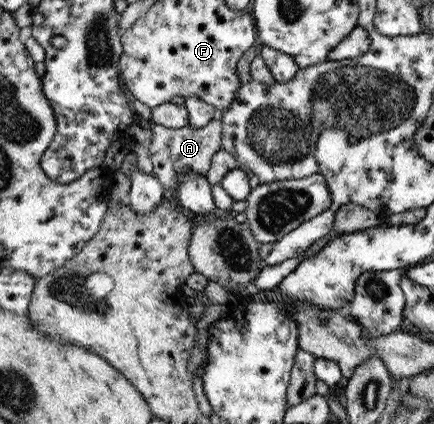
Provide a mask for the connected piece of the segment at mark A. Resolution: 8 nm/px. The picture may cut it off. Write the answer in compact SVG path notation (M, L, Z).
M220 115L210 120L204 128L192 128L186 126L182 128L168 128L160 124L152 126L152 141L149 145L149 158L153 164L154 176L159 180L160 190L170 188L173 190L173 199L176 202L176 173L180 169L190 169L200 175L206 176L210 168L213 154L221 148L222 144L222 121Z

